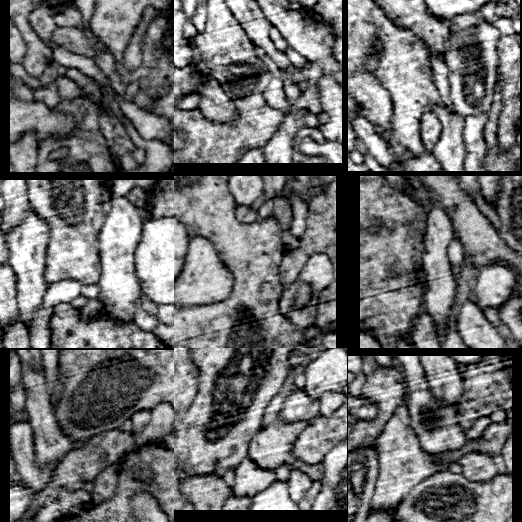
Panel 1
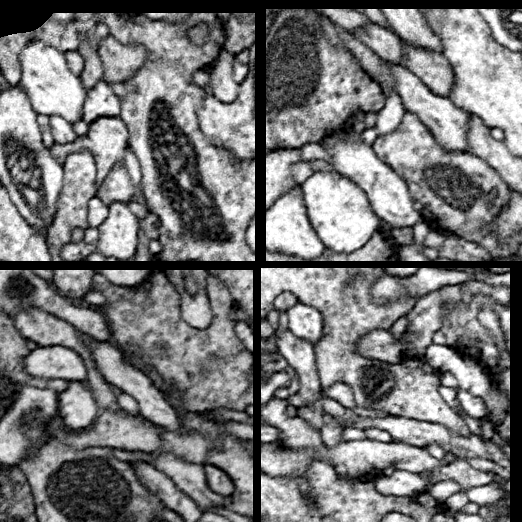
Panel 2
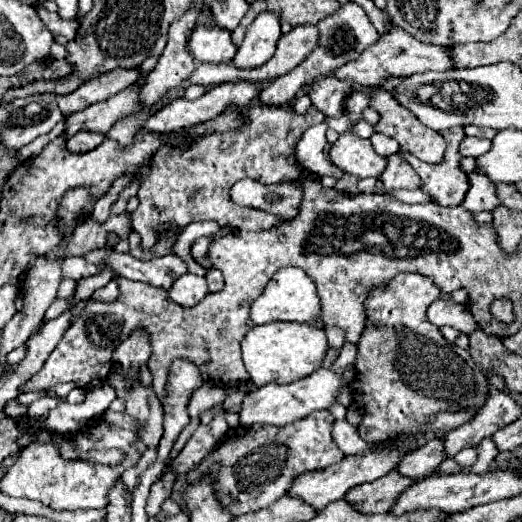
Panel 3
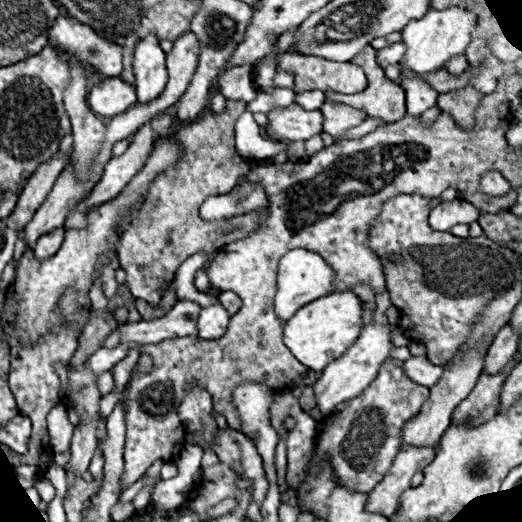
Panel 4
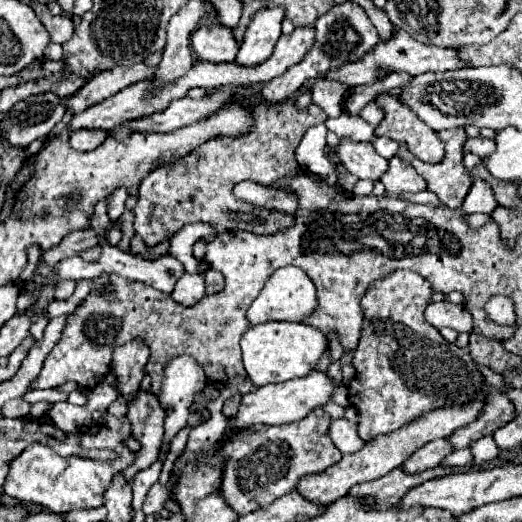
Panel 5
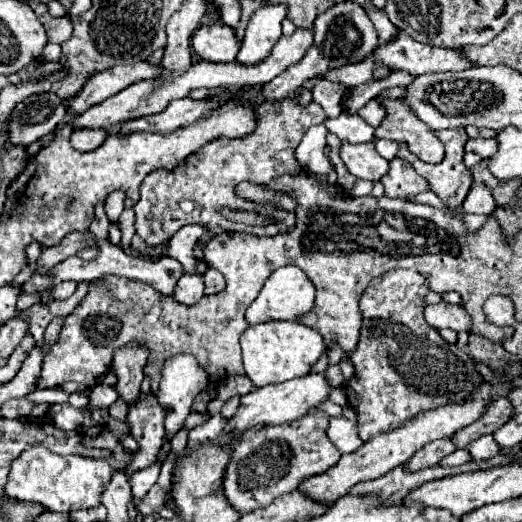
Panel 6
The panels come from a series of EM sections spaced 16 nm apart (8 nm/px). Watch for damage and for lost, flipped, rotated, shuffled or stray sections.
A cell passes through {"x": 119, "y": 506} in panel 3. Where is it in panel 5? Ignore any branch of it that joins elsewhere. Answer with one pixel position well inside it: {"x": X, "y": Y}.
{"x": 118, "y": 499}

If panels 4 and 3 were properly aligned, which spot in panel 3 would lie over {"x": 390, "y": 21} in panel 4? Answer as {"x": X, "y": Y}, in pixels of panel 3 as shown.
{"x": 492, "y": 117}

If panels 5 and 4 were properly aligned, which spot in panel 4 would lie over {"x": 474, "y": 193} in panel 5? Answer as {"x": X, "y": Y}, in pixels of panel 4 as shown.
{"x": 412, "y": 96}

